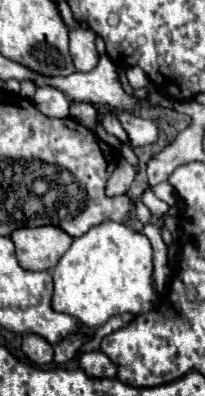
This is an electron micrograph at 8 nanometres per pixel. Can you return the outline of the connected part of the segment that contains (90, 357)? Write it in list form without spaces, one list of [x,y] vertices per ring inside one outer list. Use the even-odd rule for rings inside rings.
[[[93,350],[93,352],[85,352],[79,358],[79,366],[85,370],[87,376],[95,376],[95,378],[115,378],[117,376],[117,364],[101,350]]]

